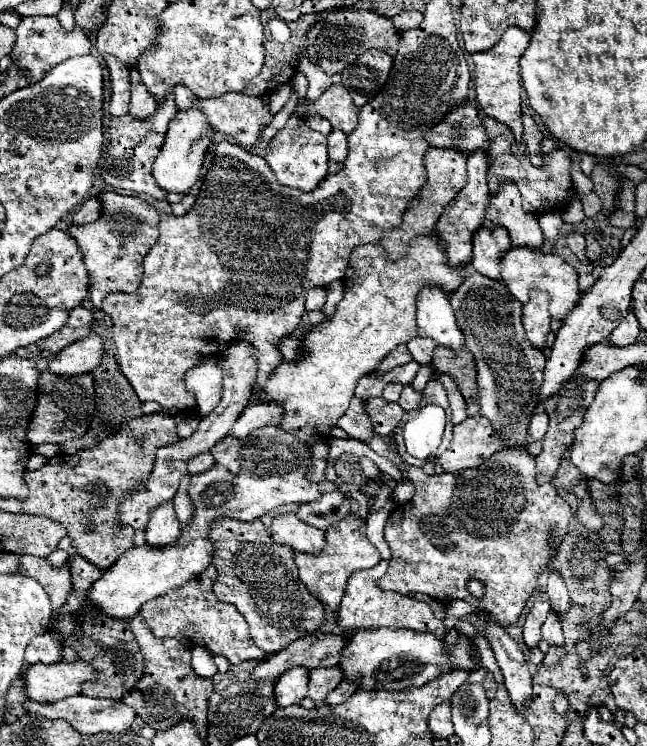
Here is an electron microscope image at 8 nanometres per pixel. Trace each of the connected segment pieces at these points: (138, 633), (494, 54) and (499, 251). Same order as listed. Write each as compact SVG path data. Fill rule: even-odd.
M134 616L130 620L132 632L144 652L146 668L144 678L138 682L138 686L122 698L122 702L136 710L136 714L154 730L166 730L182 720L190 720L194 724L208 724L206 712L208 712L208 700L212 696L212 680L204 680L192 672L190 666L190 650L184 648L178 640L160 640L152 636L144 620L140 616Z
M510 26L494 48L472 54L472 60L476 66L474 86L476 86L476 96L478 96L478 102L484 110L484 114L504 122L516 134L518 142L522 138L522 108L520 108L522 84L520 84L518 58L524 54L528 44L530 44L530 34L526 34L522 28Z
M496 226L494 230L488 228L480 228L474 234L474 250L472 250L472 266L476 272L504 282L500 280L500 260L504 258L504 252L510 252L512 244L510 244L510 236L508 232L504 232L504 228Z

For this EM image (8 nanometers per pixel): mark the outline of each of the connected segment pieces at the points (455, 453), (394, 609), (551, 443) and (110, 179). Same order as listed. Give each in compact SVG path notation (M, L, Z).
M472 416L454 426L450 448L438 458L440 466L450 474L460 474L468 468L478 468L492 452L504 444L498 440L490 422L482 416Z
M388 500L386 506L380 510L380 512L374 512L368 516L366 520L366 526L368 526L368 532L366 536L370 542L380 550L382 559L378 566L370 568L370 570L360 570L360 572L354 572L346 584L346 592L344 592L344 598L340 602L340 628L342 632L354 632L354 630L376 630L376 628L408 628L408 630L416 630L416 632L430 632L434 634L436 638L444 638L446 636L446 628L444 624L432 614L430 606L426 602L420 602L420 600L414 600L410 596L404 596L404 594L398 594L398 592L384 592L378 588L378 578L383 577L388 568L388 560L390 560L390 550L388 550L388 544L384 540L384 524L390 516L390 510L392 510L392 502Z
M572 376L572 380L562 384L562 388L560 388L560 392L556 392L556 396L550 396L548 400L542 402L542 408L546 410L548 418L550 418L550 428L548 428L546 436L542 438L544 450L542 450L542 454L536 456L536 470L538 470L536 482L548 482L548 474L556 474L562 454L572 444L572 430L582 424L582 416L584 416L586 408L592 404L598 386L600 386L598 380L580 380L578 376Z
M170 94L162 104L158 104L158 110L152 118L148 120L136 120L134 116L112 116L108 120L106 126L106 146L102 152L102 160L100 160L100 170L98 174L104 178L106 184L120 188L120 190L128 190L134 194L146 194L154 200L160 202L168 202L166 200L166 192L162 188L158 188L158 184L152 178L152 164L162 148L168 124L176 118L176 104L174 104L174 96Z

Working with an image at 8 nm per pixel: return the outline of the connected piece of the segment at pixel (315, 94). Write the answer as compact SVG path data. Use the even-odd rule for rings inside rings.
M304 52L304 58L300 60L298 70L304 72L306 78L308 78L308 82L310 82L310 86L308 86L308 100L310 100L310 102L316 102L316 100L330 88L332 80L330 80L328 74L324 74L322 70L318 70L318 66L314 68L308 60L310 60L310 58L308 58L306 52Z

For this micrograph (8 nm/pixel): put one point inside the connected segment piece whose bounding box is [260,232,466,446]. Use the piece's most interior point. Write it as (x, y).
(378, 312)

